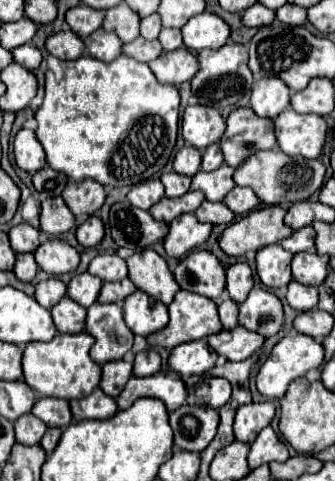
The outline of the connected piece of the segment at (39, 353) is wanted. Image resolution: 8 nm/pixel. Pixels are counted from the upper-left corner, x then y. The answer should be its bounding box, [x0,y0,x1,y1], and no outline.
[23,332,101,400]

